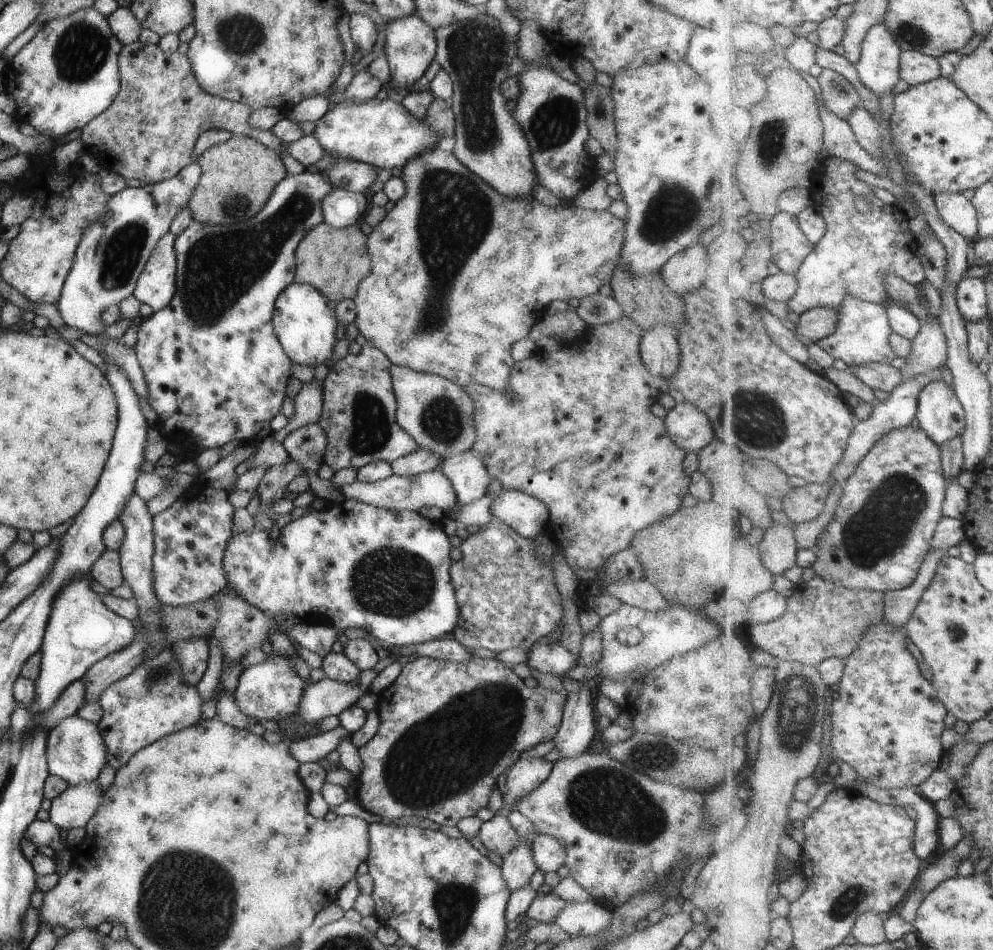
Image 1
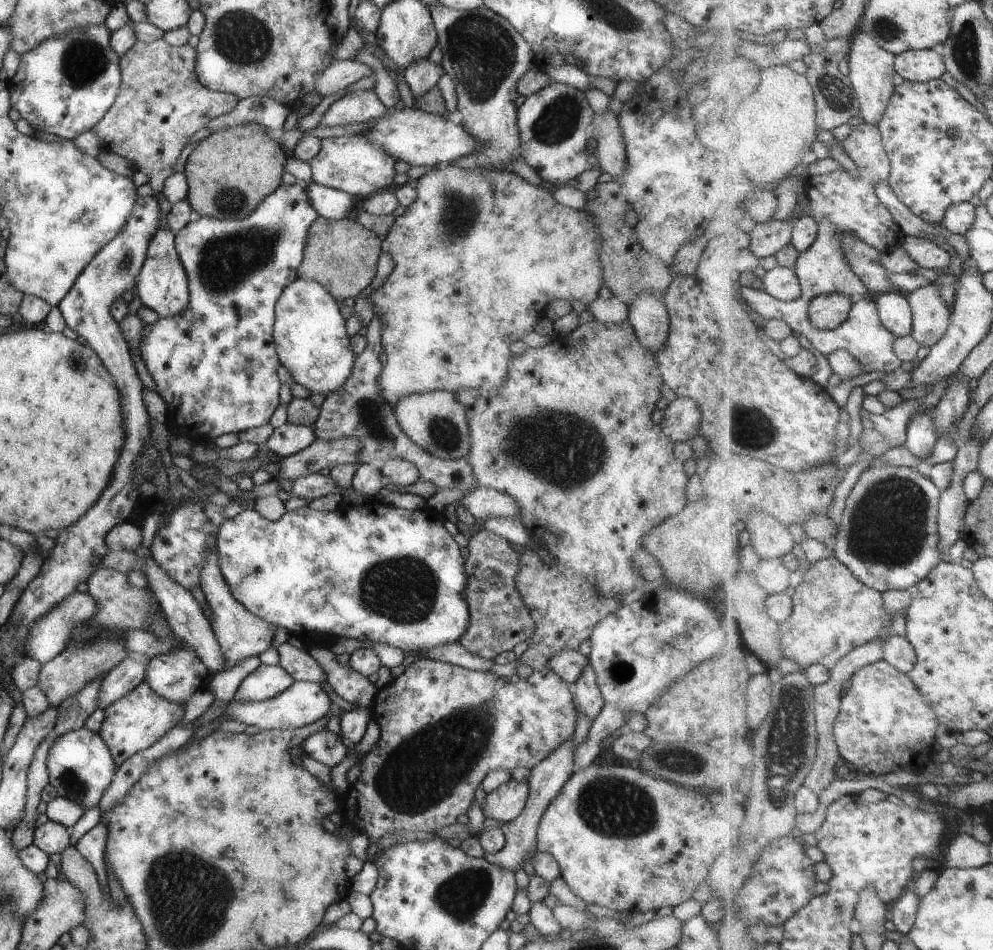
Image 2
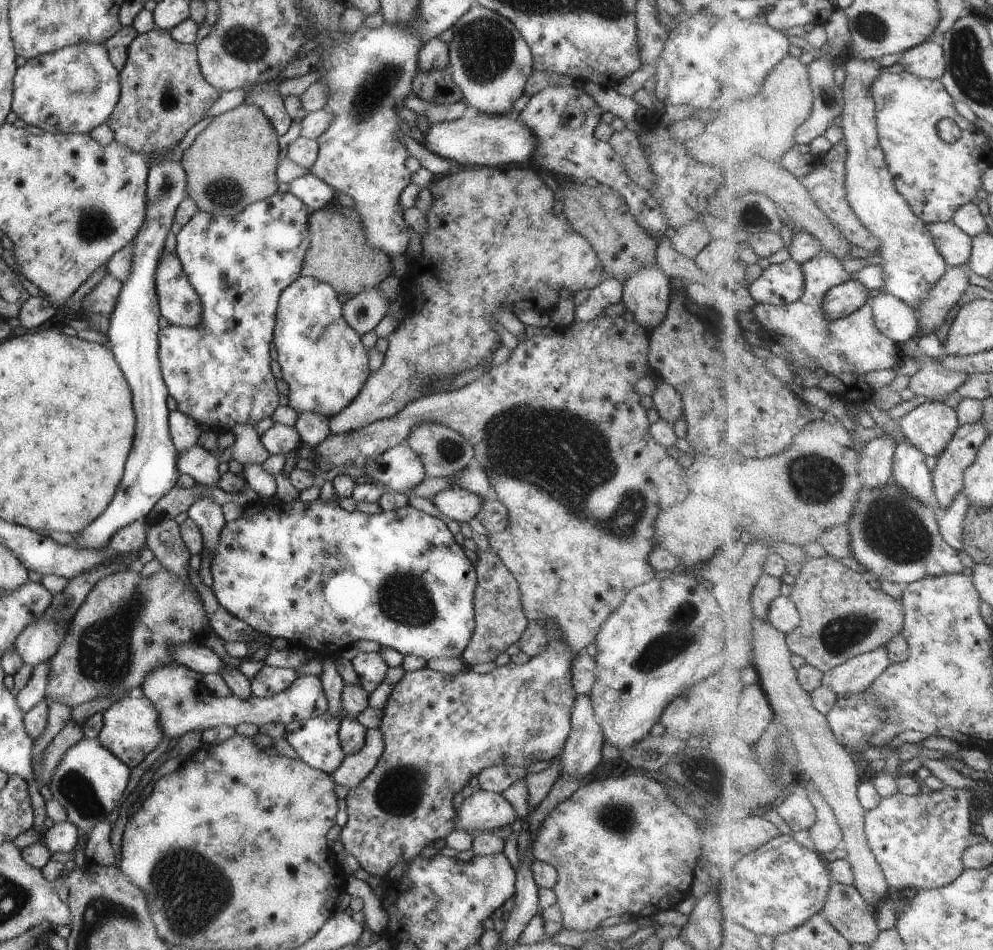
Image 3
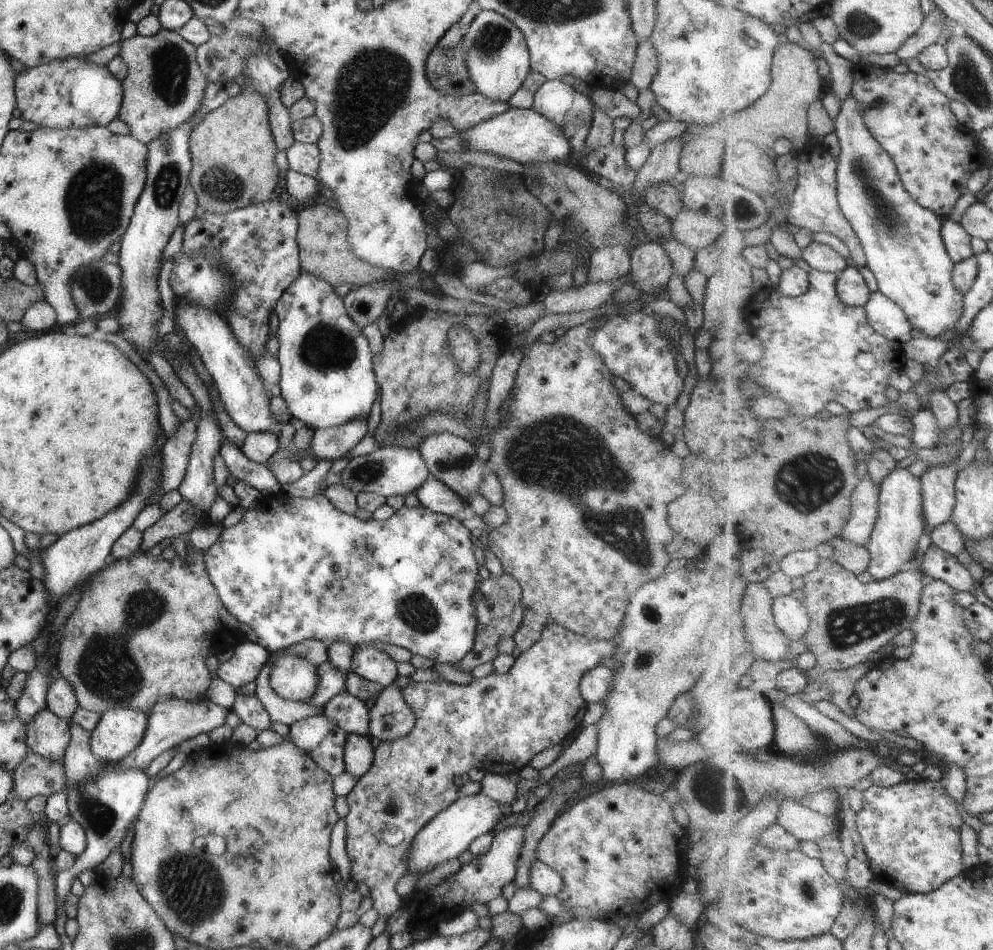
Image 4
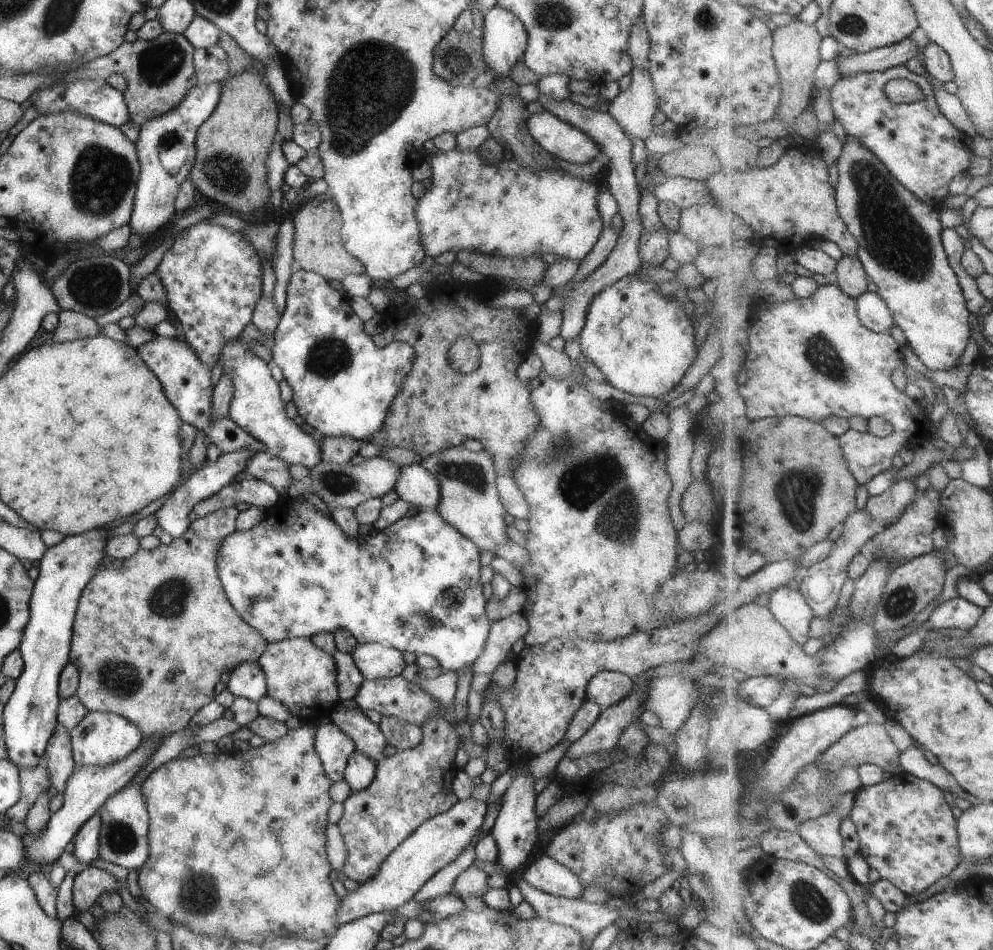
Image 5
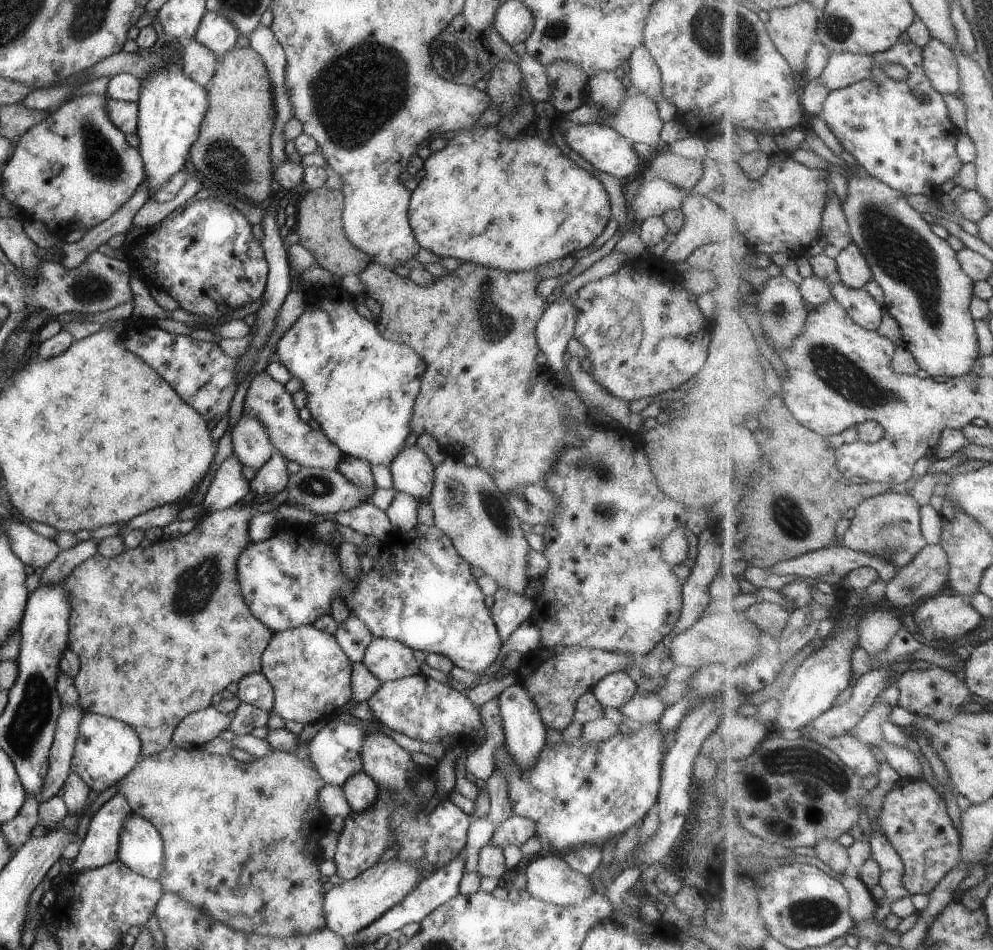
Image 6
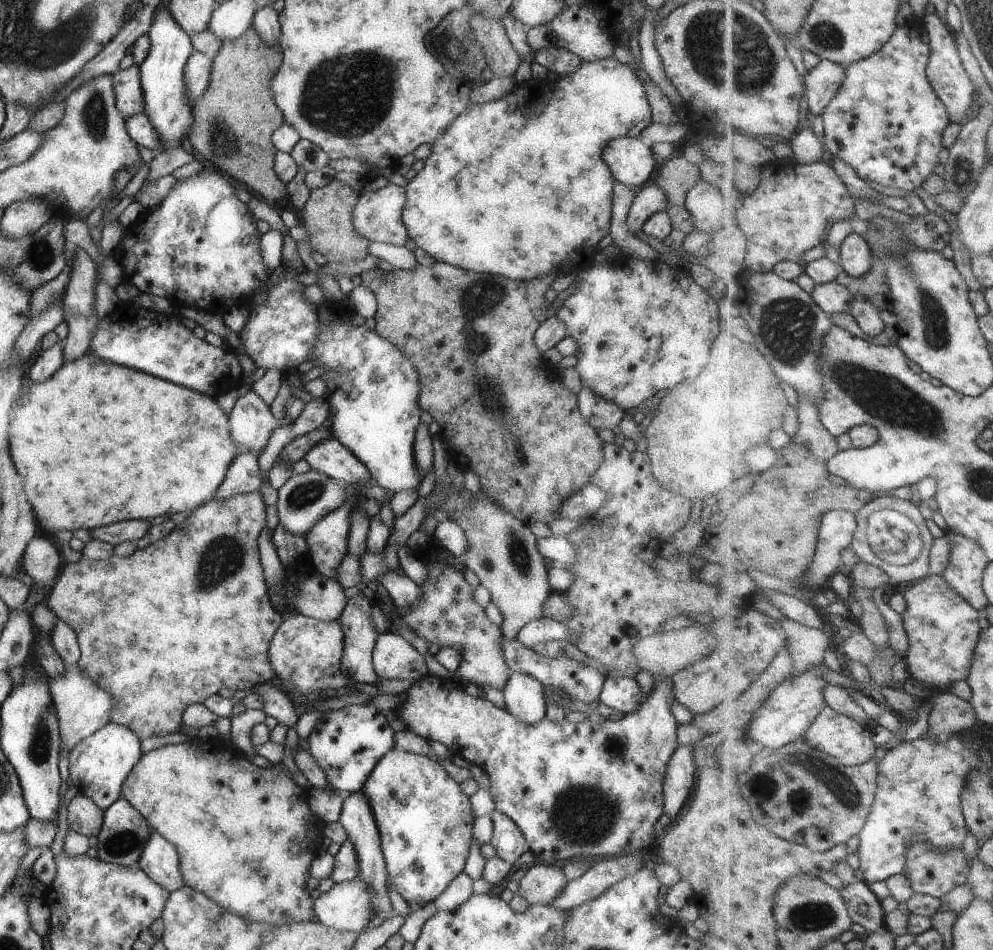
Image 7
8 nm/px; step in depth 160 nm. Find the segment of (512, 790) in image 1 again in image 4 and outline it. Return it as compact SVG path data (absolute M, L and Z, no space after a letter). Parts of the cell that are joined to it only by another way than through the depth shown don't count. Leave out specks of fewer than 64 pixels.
M483 793L457 797L447 808L435 814L413 837L406 856L406 873L432 870L439 863L457 858L467 845L484 832L491 831L501 816L500 803L487 798Z

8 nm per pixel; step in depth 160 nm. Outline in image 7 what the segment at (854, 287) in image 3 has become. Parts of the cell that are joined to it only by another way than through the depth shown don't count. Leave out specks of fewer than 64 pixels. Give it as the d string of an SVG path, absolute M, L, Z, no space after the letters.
M852 232L839 249L839 266L852 278L861 280L875 266L874 252L863 235Z

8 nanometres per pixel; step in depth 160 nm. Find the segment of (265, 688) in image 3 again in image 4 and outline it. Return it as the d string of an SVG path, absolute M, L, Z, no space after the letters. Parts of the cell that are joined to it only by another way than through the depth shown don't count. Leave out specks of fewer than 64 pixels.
M293 656L279 657L269 669L267 691L285 701L305 701L316 687L316 667Z

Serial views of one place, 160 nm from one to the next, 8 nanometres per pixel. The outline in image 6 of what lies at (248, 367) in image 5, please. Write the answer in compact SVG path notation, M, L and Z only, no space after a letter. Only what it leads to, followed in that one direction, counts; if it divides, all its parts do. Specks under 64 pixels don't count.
M264 370L253 375L243 399L242 412L254 417L264 427L275 452L281 453L287 461L297 462L301 467L317 467L333 470L342 461L343 453L328 440L320 430L311 429L298 417L293 407L291 395L285 391L284 384L275 381Z

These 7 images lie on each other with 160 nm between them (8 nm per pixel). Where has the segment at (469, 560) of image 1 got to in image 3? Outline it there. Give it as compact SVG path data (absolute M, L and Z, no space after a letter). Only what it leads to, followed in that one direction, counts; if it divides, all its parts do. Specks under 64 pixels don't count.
M490 548L485 551L477 549L472 565L476 574L473 593L474 627L467 646L460 654L467 668L477 663L494 661L498 654L505 653L510 644L519 640L527 624L520 603L517 581L497 554Z

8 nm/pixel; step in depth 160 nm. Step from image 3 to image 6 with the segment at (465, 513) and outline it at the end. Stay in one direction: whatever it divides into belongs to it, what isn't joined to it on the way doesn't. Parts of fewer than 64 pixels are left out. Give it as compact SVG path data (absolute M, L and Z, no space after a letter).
M415 444L395 455L388 469L396 491L417 500L427 499L434 479L434 466Z

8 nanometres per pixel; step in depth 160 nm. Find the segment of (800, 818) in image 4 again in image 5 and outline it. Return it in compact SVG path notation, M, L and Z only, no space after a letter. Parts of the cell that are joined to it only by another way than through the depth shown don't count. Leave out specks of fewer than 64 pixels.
M856 792L845 793L830 813L802 822L798 833L820 855L848 858L849 852L841 834L842 822L852 814L856 803Z

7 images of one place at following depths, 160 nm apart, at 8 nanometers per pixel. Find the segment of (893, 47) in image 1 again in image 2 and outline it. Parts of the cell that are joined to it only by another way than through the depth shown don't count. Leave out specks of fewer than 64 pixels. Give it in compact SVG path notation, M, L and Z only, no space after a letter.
M859 30L852 38L849 58L849 76L860 102L859 116L868 125L878 126L879 121L886 114L887 107L890 105L890 100L896 87L893 84L893 76L895 76L896 72L896 54L885 50L877 42L877 39L869 33Z

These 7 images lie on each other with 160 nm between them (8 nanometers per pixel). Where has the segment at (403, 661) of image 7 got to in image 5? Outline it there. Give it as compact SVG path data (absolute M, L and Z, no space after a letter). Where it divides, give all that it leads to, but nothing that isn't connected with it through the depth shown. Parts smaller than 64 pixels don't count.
M378 642L358 643L350 655L363 678L368 681L396 677L405 666L400 650L384 647Z

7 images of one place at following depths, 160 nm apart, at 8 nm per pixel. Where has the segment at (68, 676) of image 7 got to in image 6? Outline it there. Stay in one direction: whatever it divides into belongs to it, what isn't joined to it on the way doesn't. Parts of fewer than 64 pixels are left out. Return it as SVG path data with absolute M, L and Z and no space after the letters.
M78 704L61 706L60 709L50 744L48 767L43 777L42 791L34 796L38 803L45 802L55 795L69 774L76 730L85 714Z

